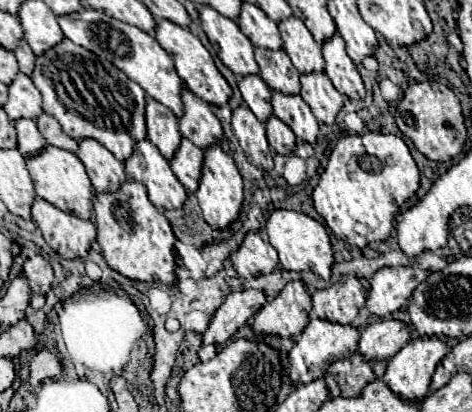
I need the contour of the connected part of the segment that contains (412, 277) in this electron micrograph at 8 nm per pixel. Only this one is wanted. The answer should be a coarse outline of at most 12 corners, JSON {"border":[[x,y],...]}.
{"border":[[418,266],[378,270],[366,308],[386,318],[428,278]]}

